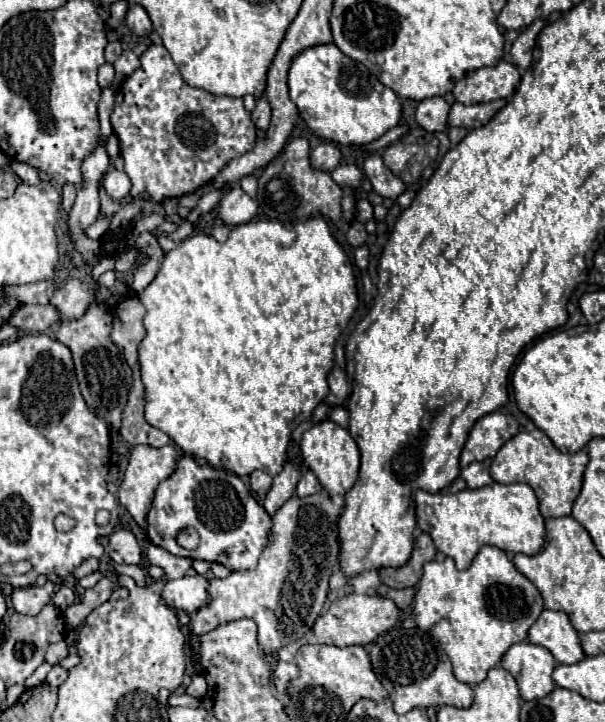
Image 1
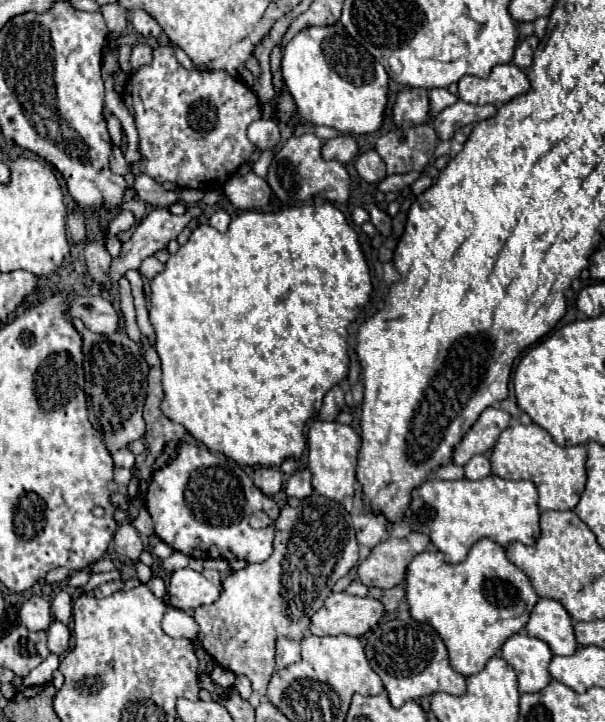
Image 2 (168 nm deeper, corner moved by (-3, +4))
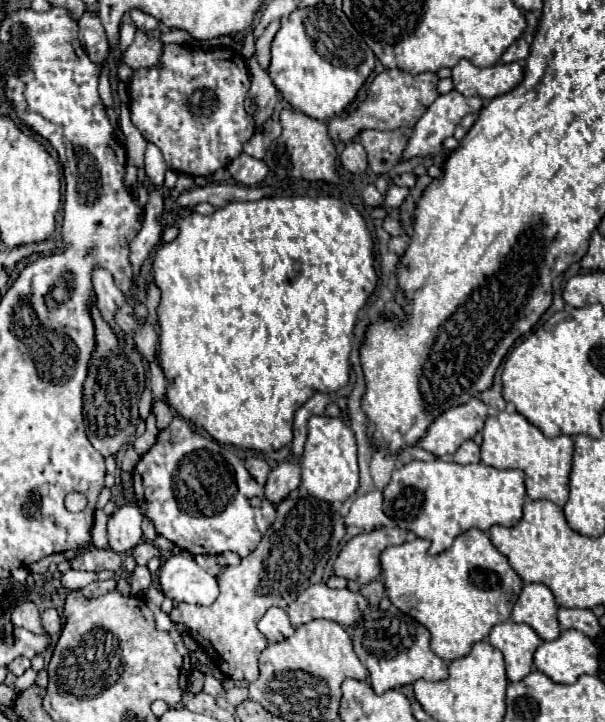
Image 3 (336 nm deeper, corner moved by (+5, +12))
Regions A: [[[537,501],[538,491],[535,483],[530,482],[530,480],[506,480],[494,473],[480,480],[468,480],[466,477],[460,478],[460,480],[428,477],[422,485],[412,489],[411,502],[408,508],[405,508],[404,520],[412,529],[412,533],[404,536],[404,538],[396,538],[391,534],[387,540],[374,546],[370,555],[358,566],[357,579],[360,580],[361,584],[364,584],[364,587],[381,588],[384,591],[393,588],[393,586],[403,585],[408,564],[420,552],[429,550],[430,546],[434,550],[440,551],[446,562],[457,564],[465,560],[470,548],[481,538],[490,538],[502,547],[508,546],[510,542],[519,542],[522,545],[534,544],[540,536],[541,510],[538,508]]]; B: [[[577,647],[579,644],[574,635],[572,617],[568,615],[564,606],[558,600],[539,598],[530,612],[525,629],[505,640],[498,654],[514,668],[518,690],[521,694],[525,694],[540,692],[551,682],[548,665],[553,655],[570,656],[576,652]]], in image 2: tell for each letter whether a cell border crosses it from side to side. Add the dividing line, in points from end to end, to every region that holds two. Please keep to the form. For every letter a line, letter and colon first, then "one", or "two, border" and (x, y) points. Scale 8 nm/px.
A: two, border (412, 531), (424, 533), (428, 537), (430, 545)
B: two, border (523, 630), (529, 635), (539, 637), (553, 654)

